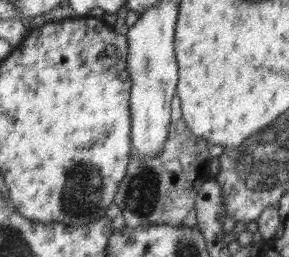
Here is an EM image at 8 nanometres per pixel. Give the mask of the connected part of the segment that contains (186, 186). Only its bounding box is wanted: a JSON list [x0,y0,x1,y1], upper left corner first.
[114,94,213,227]

